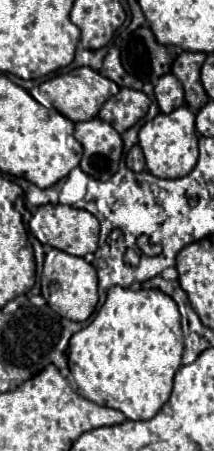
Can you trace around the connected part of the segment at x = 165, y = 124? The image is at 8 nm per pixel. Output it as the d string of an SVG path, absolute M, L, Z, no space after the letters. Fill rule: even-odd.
M186 106L170 114L158 114L154 120L146 122L138 132L138 140L146 158L146 168L156 178L182 178L196 166L198 132L194 128L194 114Z

